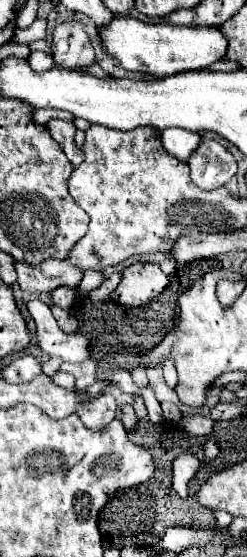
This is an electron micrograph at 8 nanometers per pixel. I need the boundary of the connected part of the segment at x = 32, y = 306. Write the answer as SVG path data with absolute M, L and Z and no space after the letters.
M33 299L27 303L27 309L37 327L37 343L47 355L61 357L63 361L71 363L81 363L89 359L87 339L81 335L65 335L59 329L55 317L51 315L49 305L39 299Z

